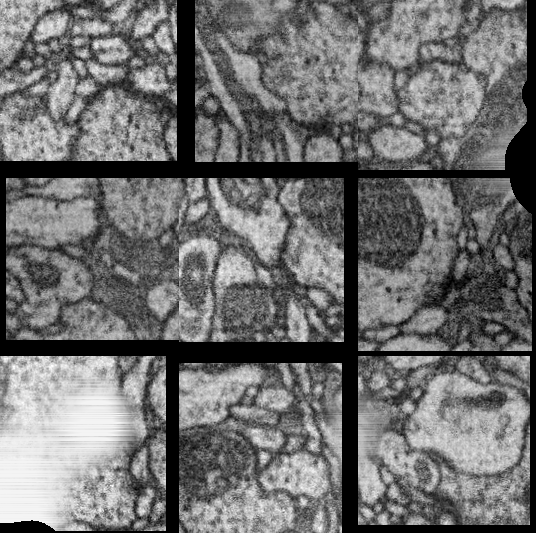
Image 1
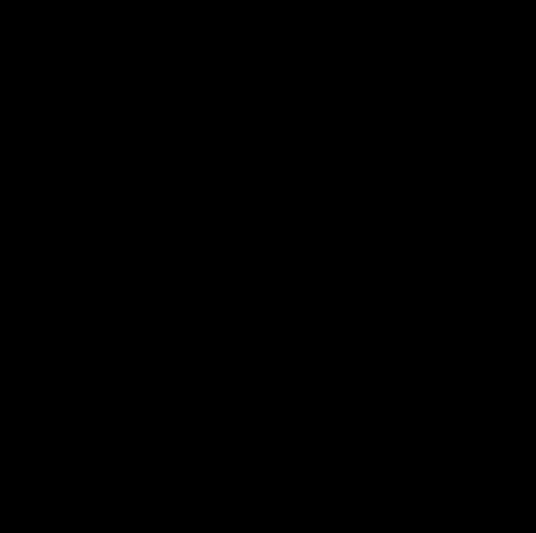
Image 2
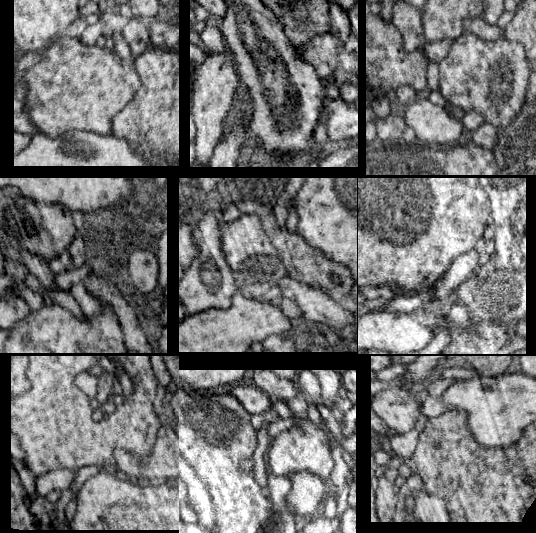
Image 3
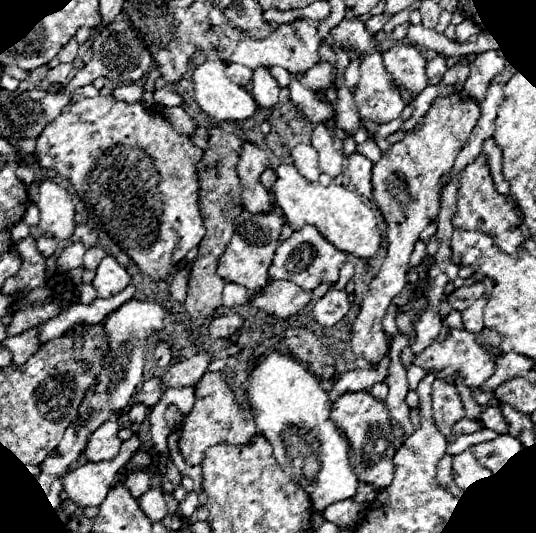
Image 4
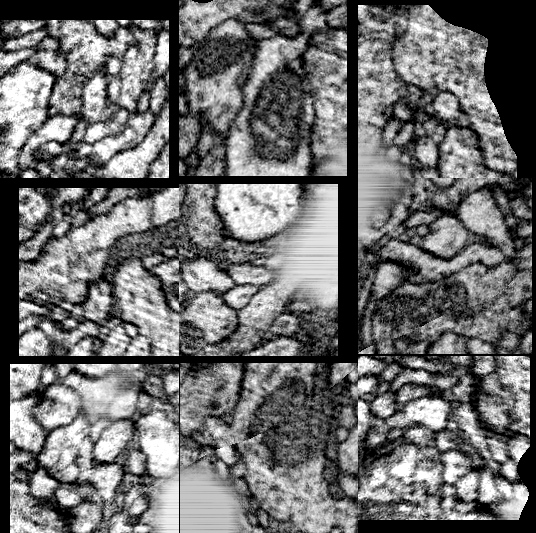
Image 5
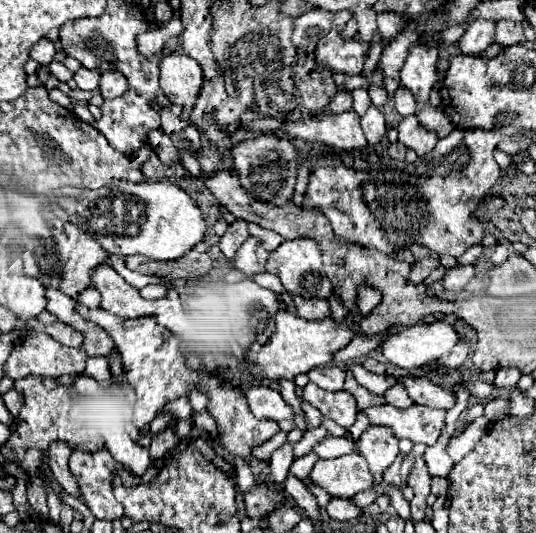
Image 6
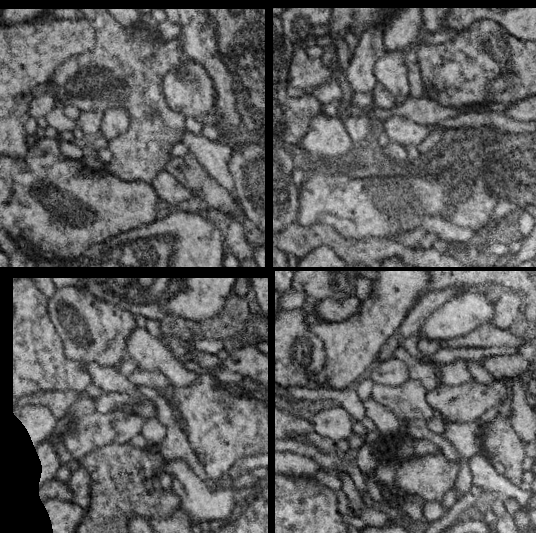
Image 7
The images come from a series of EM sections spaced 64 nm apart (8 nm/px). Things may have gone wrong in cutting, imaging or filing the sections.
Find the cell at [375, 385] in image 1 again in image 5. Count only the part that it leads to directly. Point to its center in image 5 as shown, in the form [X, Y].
[136, 461]

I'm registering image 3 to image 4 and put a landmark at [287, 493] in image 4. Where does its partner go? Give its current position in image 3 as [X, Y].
[62, 119]

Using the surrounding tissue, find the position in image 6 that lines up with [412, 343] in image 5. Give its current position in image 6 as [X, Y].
[334, 80]

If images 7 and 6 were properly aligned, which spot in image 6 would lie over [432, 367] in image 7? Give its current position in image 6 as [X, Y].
[371, 386]

